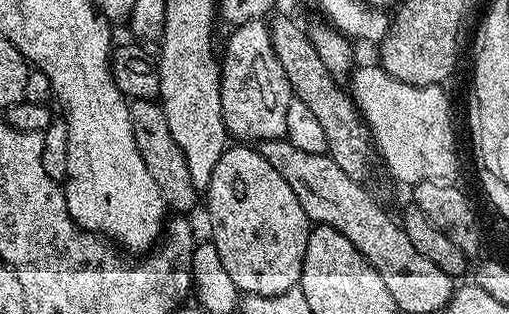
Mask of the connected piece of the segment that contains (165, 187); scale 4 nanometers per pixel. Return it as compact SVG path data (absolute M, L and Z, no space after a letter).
M136 99L130 103L130 121L132 133L136 137L136 149L140 149L140 157L144 157L144 165L156 185L160 185L160 193L164 197L167 208L174 213L190 213L194 206L199 206L199 188L192 185L192 177L188 177L188 161L176 145L172 137L172 129L168 129L168 121L164 117L161 106L152 99Z

